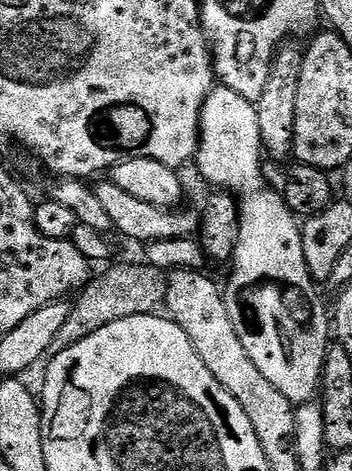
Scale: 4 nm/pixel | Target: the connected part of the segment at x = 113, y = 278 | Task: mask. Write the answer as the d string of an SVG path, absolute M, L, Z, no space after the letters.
M147 262L120 263L108 268L98 277L93 276L87 286L78 294L78 298L71 304L70 315L66 317L65 324L58 329L49 348L38 357L33 364L26 367L18 378L22 385L28 390L30 396L41 400L46 389L46 375L49 365L54 357L65 352L78 341L85 340L90 333L105 328L116 320L124 320L126 317L155 314L167 302L168 297L168 275L165 270L152 266Z

